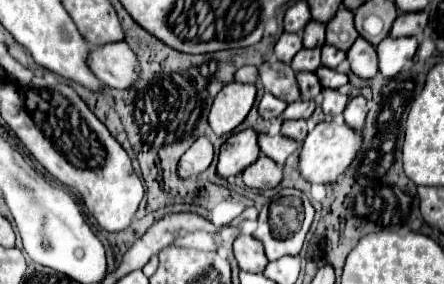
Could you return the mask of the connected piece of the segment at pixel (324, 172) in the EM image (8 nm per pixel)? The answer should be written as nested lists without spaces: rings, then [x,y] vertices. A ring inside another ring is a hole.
[[[318,123],[308,137],[304,139],[304,145],[298,151],[298,171],[300,175],[310,183],[334,183],[336,177],[346,171],[346,167],[352,163],[360,149],[360,135],[356,135],[346,123]]]

